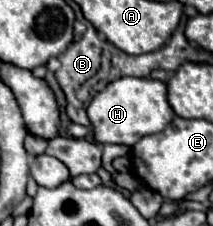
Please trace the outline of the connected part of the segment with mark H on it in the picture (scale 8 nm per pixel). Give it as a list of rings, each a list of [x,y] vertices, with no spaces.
[[[119,78],[105,86],[87,108],[93,124],[93,136],[101,144],[133,146],[147,134],[161,132],[175,116],[167,102],[167,84],[151,78]]]

